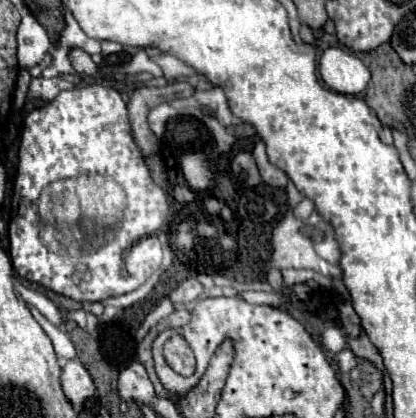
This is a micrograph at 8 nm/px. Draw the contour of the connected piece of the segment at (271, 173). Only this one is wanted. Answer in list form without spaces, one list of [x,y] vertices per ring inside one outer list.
[[[257,141],[255,149],[253,149],[253,157],[257,161],[257,167],[261,171],[261,177],[267,185],[271,187],[285,187],[287,185],[287,173],[283,169],[277,169],[269,157],[267,157],[267,151],[265,151],[265,143],[263,141]]]

